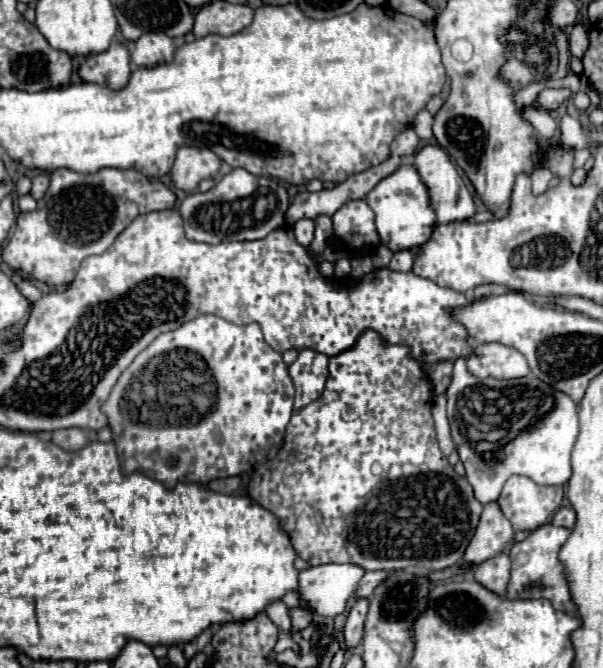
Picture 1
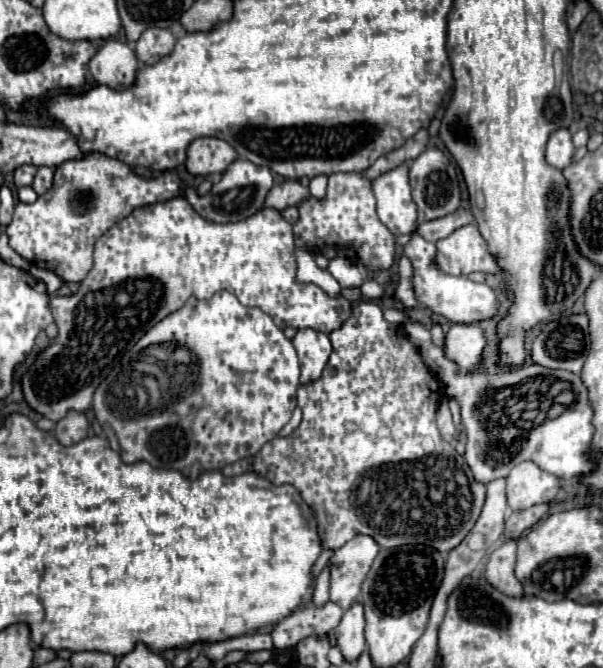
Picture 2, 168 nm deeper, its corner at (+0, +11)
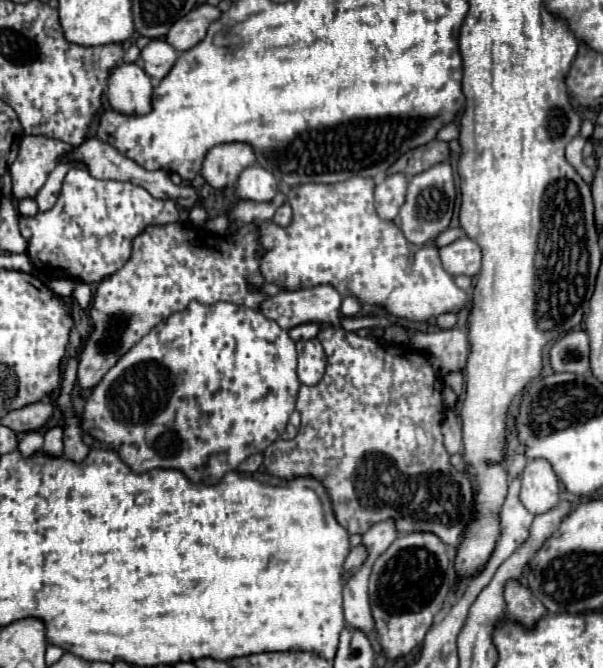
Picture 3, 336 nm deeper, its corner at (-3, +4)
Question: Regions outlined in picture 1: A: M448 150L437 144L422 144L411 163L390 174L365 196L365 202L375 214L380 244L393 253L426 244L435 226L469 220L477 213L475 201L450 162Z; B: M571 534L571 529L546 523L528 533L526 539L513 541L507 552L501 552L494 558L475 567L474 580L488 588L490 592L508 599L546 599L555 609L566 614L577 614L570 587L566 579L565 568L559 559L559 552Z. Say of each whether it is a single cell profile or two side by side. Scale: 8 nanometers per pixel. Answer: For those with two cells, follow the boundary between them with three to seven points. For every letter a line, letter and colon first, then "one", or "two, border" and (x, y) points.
A: two, border (411, 162), (425, 185), (429, 206), (434, 214), (435, 225)
B: two, border (507, 551), (510, 561), (510, 575), (506, 587), (507, 596)

